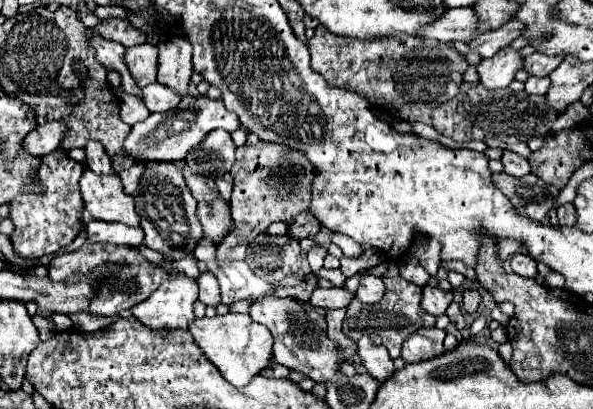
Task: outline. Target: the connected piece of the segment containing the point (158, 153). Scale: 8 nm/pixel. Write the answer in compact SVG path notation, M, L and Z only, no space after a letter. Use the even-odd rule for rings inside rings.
M186 95L184 101L178 105L178 109L166 111L166 113L152 113L148 119L134 123L128 139L124 141L124 149L130 157L138 161L150 159L150 161L176 163L176 161L182 161L192 147L200 145L206 139L208 131L214 131L214 129L226 129L228 133L232 133L236 129L242 129L242 125L238 115L224 107L222 99L210 99L206 95L200 95L200 97ZM186 109L188 109L188 123L180 119L180 113Z

